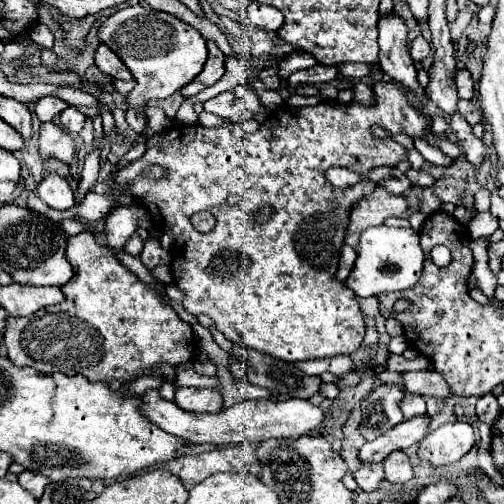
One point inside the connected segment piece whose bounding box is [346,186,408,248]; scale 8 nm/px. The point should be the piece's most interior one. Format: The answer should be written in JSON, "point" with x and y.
{"point":[371,211]}

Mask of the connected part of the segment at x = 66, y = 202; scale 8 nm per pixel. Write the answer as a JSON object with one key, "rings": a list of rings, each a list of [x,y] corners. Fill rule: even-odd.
{"rings":[[[50,174],[40,182],[38,196],[56,210],[70,210],[74,206],[74,194],[70,184],[56,174]]]}

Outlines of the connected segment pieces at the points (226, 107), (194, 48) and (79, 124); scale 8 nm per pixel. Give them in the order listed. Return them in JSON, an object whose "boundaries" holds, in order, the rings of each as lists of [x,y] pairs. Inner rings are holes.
{"boundaries":[[[[234,90],[222,92],[210,100],[204,102],[204,110],[222,118],[230,118],[230,120],[238,120],[244,112],[244,104],[240,102],[240,98],[234,94]]],[[[126,6],[114,12],[98,28],[98,38],[126,64],[134,76],[136,88],[128,94],[128,106],[145,117],[148,100],[172,96],[190,84],[202,72],[206,62],[206,40],[196,28],[188,26],[172,14],[156,12],[144,6]]],[[[68,106],[68,108],[60,114],[60,122],[62,122],[62,126],[64,126],[66,130],[70,130],[70,132],[80,132],[80,130],[84,128],[84,124],[86,124],[86,116],[84,116],[78,108]]]]}

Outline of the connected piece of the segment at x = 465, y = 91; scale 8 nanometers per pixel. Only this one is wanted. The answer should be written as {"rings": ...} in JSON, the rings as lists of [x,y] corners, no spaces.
{"rings":[[[460,68],[456,72],[456,86],[458,86],[458,96],[462,100],[472,100],[474,98],[474,80],[466,68]]]}

